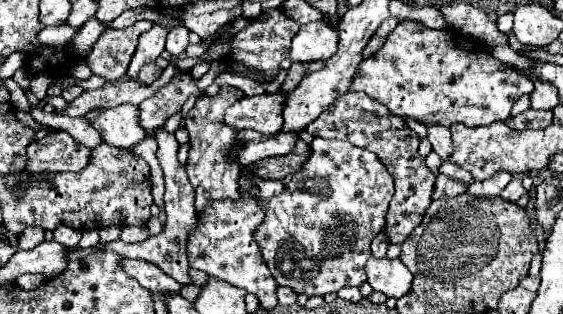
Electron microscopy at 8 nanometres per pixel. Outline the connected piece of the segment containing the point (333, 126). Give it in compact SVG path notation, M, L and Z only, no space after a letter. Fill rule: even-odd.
M347 92L339 96L315 122L311 122L307 128L313 136L321 138L339 138L347 140L353 146L371 150L377 154L377 158L383 162L383 166L389 170L389 174L395 178L395 196L389 204L387 212L387 236L391 242L403 242L415 226L421 224L423 214L427 206L431 204L431 192L435 184L435 174L425 166L425 160L417 152L417 134L409 130L403 122L403 118L391 114L387 106L375 102L373 98L367 98L367 94L359 92Z

